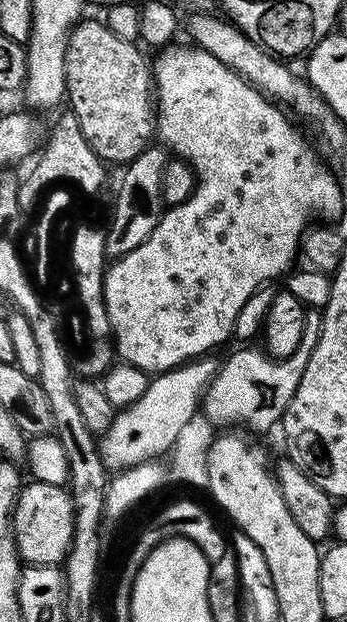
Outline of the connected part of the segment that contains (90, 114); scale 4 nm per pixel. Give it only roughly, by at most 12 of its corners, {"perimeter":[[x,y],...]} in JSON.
{"perimeter":[[77,21],[68,107],[106,165],[155,136],[151,60],[108,23]]}

